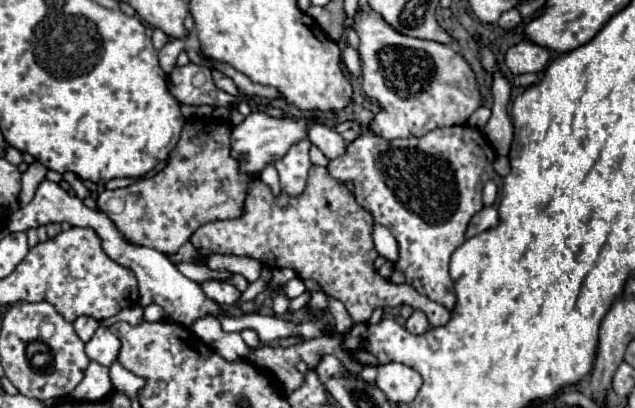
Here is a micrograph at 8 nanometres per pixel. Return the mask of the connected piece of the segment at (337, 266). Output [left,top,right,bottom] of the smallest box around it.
[191,166,451,326]

